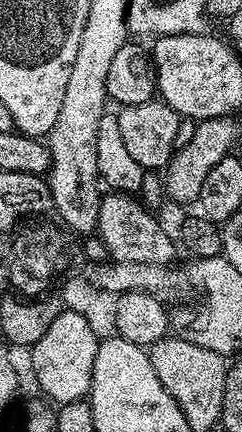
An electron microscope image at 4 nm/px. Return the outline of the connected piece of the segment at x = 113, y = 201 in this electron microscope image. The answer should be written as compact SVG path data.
M106 193L102 196L97 238L104 241L107 256L115 263L142 261L156 265L170 265L175 262L176 239L158 224L158 219L142 203L137 203L133 194Z

